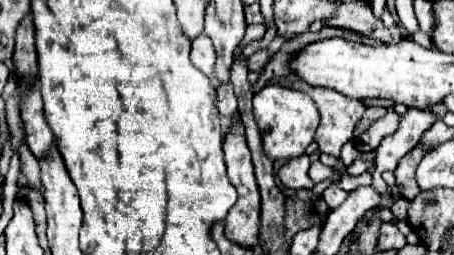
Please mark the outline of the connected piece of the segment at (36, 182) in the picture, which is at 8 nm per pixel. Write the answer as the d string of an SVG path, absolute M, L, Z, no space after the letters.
M22 140L22 144L18 146L18 154L20 154L20 170L28 180L28 186L36 192L42 192L42 182L40 182L40 164L38 158L30 154L26 140Z

